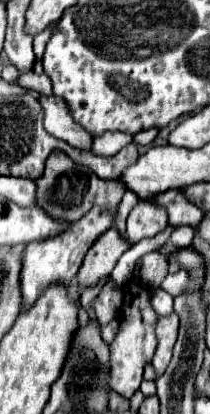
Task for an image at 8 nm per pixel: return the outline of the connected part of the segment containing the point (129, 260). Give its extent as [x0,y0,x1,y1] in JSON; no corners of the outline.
[110,225,175,286]

